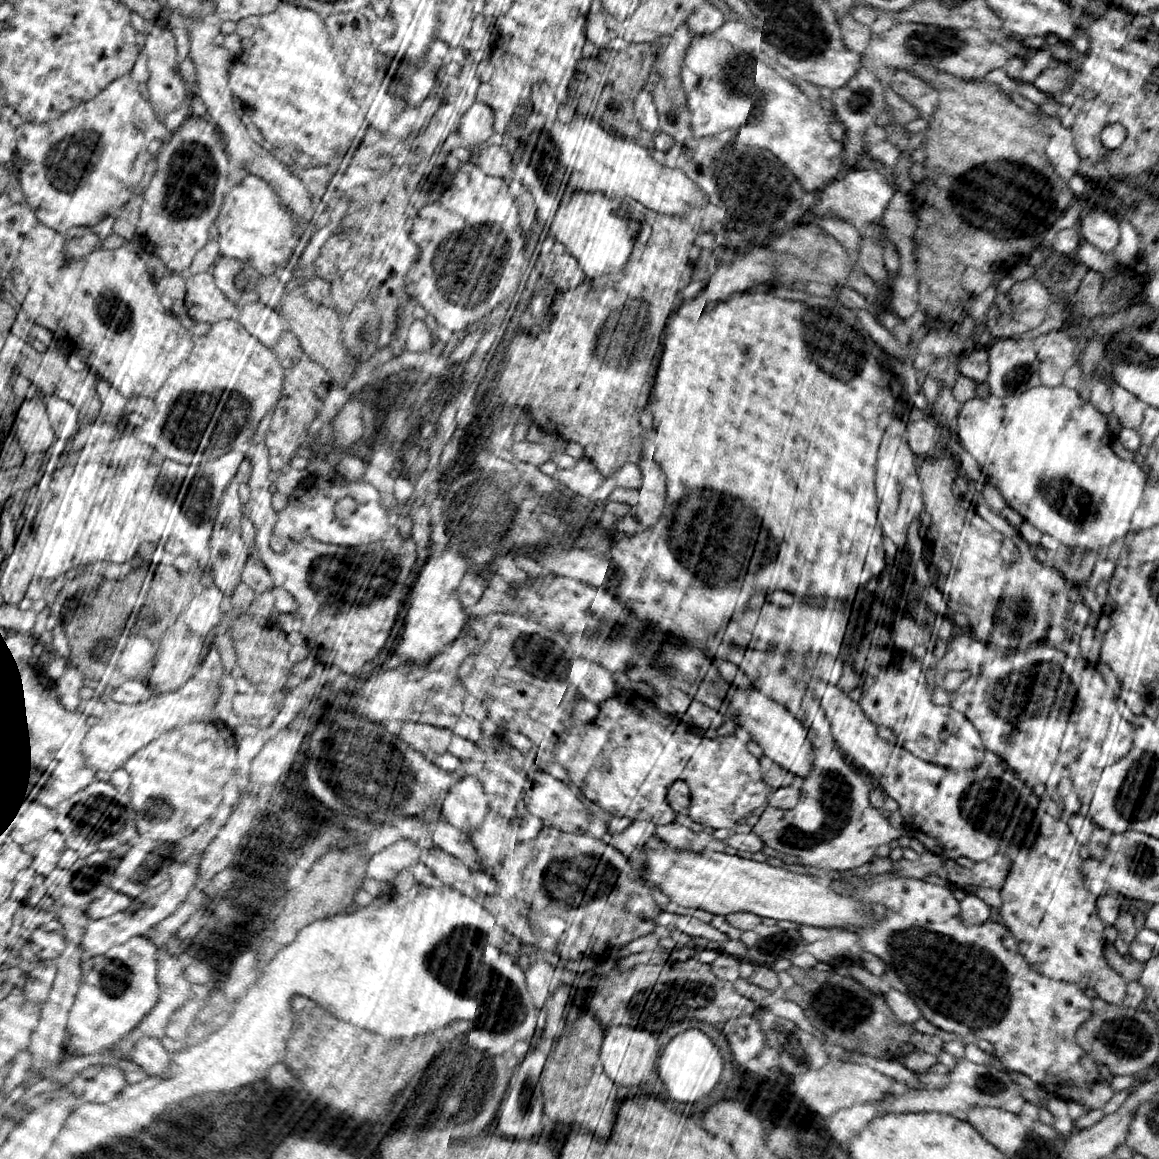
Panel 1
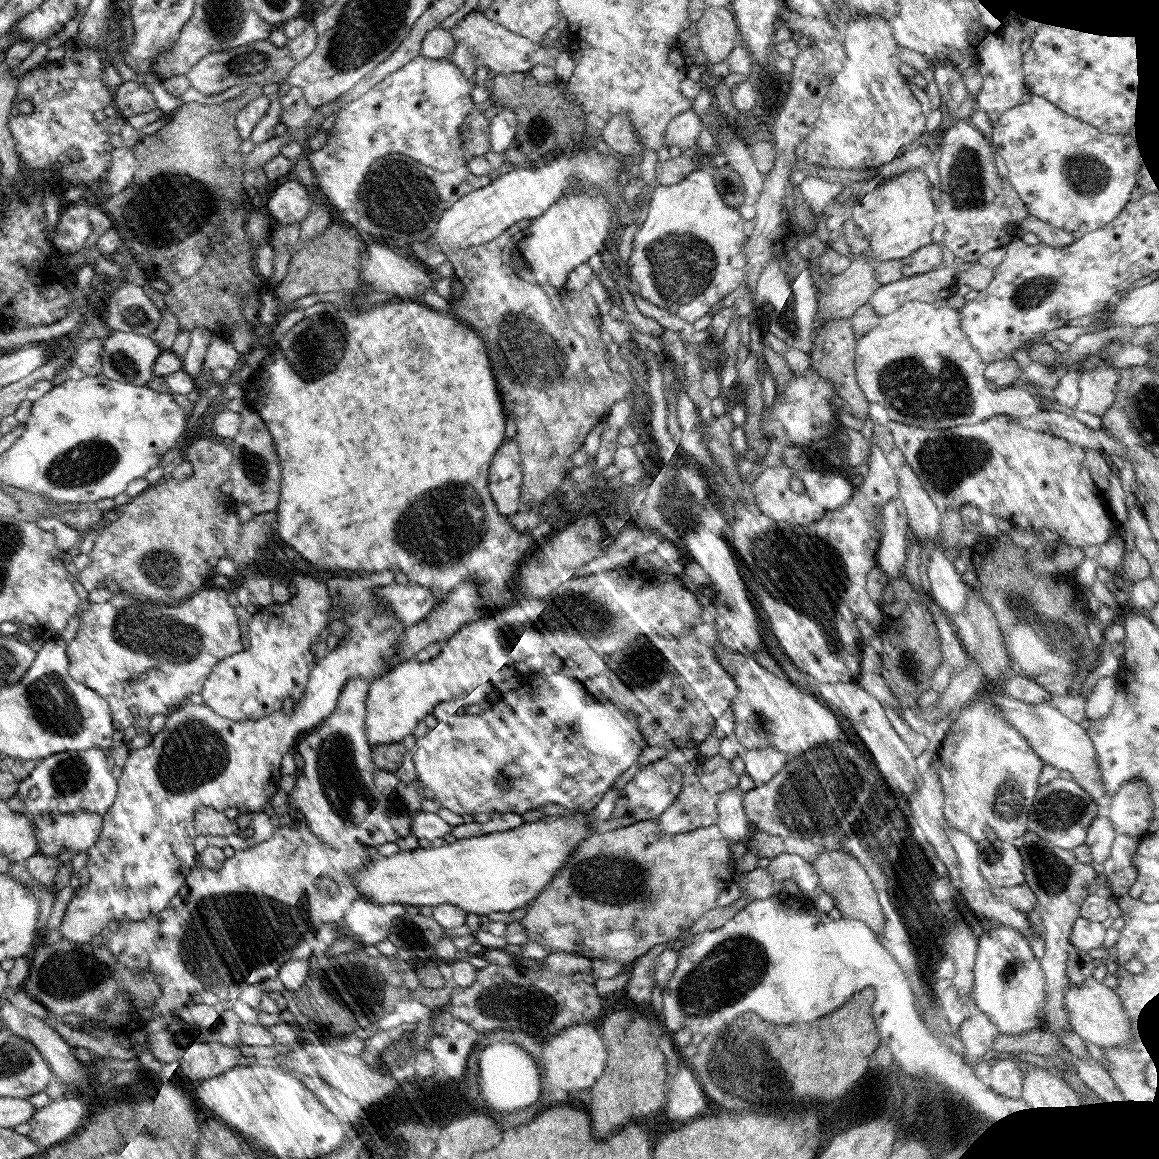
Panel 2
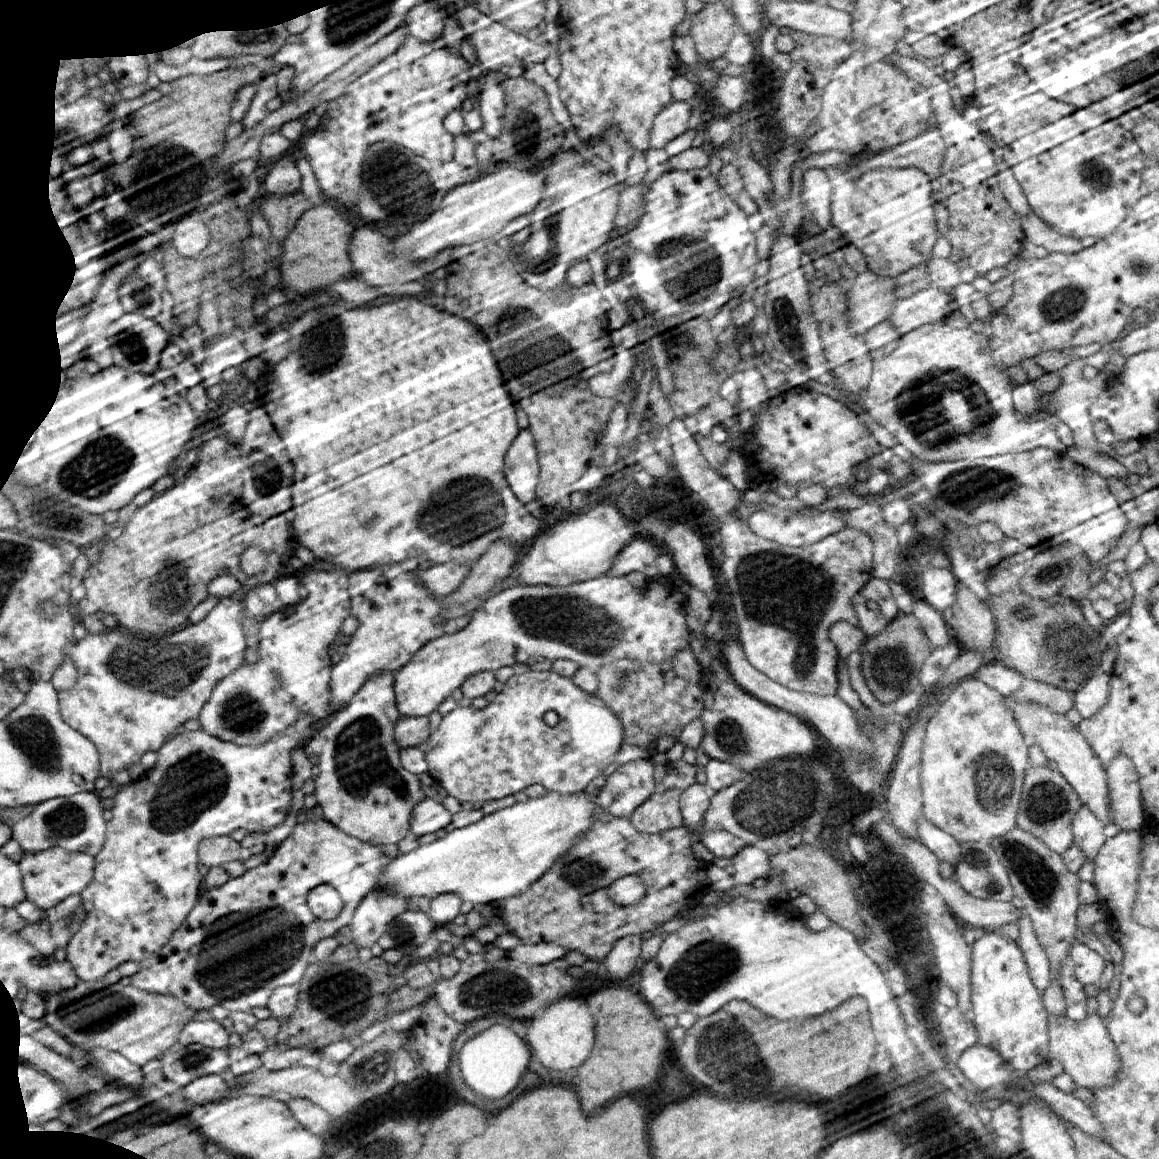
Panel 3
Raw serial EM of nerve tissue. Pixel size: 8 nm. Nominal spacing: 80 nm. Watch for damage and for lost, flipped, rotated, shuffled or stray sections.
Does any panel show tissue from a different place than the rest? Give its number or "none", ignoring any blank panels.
none

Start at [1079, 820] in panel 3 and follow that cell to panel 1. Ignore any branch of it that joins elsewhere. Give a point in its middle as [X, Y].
[48, 848]

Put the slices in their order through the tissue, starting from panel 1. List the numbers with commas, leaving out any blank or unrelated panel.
1, 2, 3

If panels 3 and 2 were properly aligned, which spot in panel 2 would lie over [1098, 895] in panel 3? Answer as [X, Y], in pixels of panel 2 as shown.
[1107, 879]

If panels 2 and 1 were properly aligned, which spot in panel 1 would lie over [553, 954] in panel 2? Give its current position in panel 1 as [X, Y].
[639, 948]

